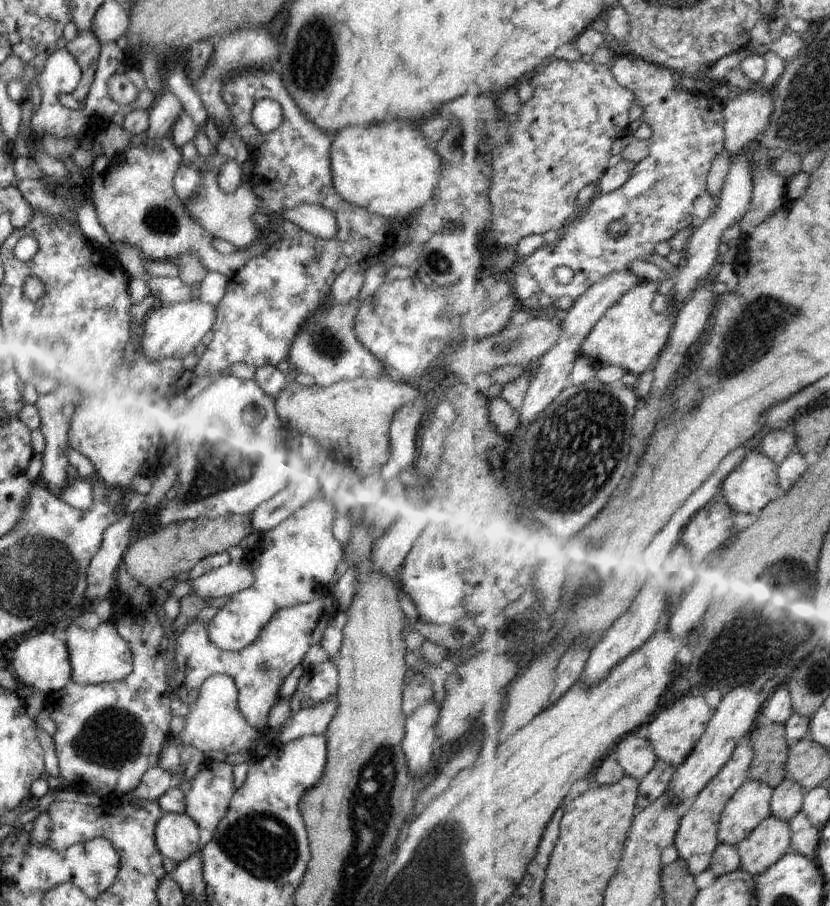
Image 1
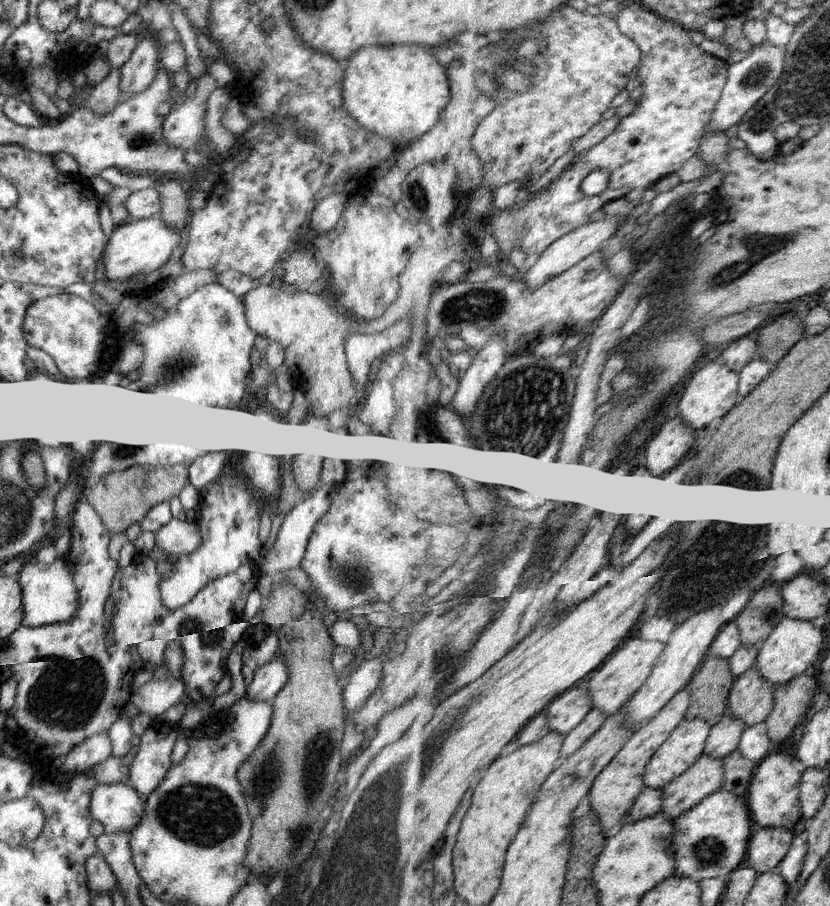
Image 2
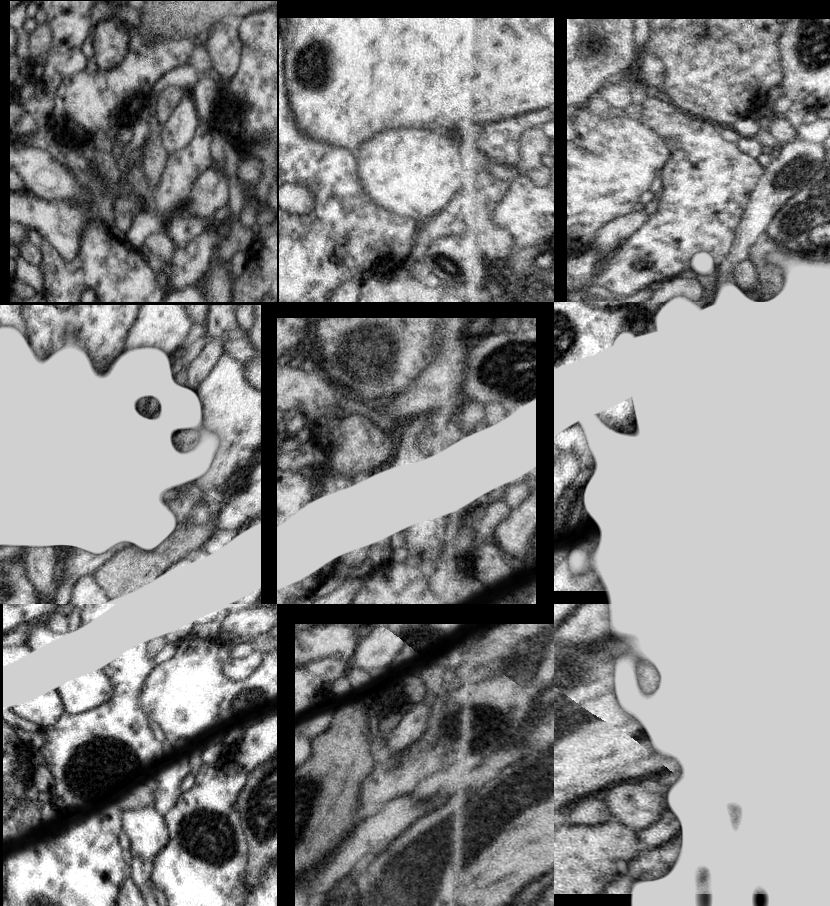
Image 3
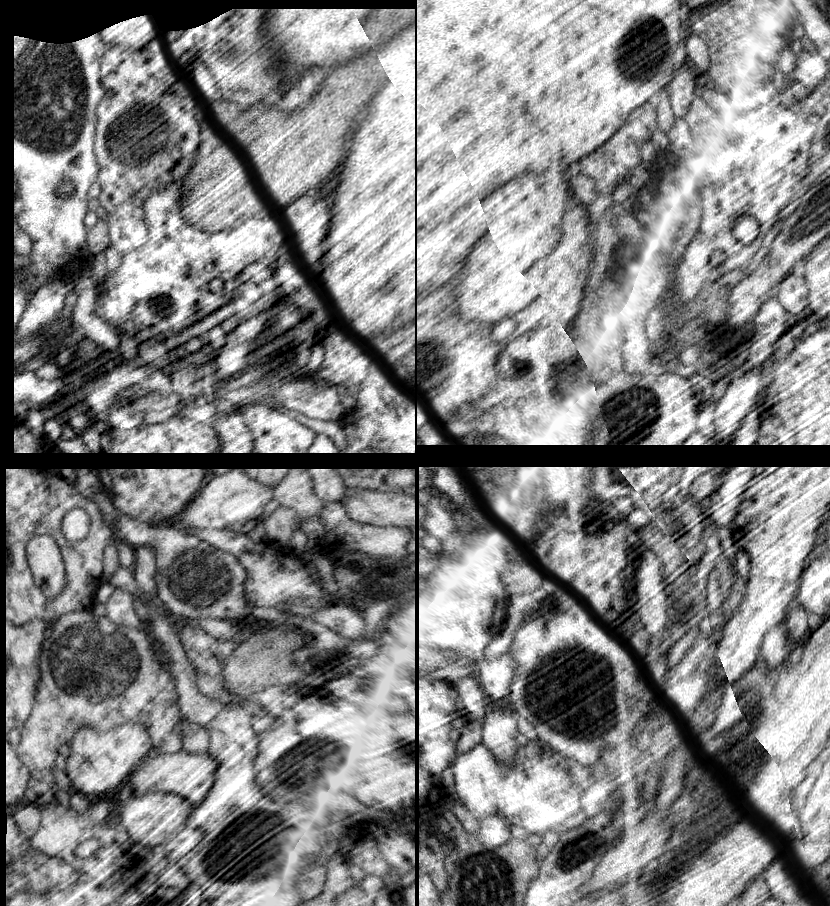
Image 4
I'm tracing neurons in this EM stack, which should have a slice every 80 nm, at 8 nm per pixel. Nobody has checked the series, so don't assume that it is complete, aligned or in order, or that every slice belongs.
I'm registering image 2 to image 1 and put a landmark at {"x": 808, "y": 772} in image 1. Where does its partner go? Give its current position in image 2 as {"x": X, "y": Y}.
{"x": 744, "y": 713}

